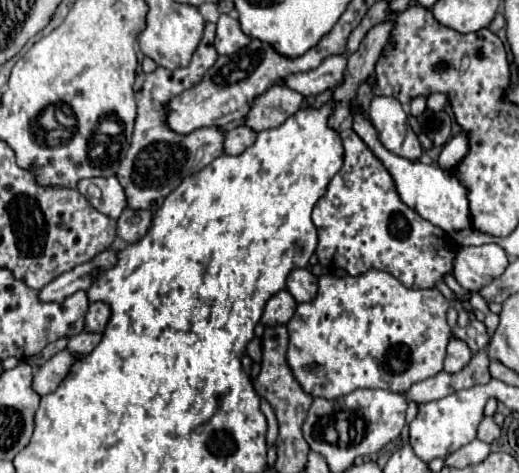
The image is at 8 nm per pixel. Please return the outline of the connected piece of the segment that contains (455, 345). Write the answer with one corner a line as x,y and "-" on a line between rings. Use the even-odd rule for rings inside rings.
452,337
448,343
448,349
446,349
444,371
446,373
458,373
468,365
470,359
472,359
472,351
468,349
468,345
464,341

